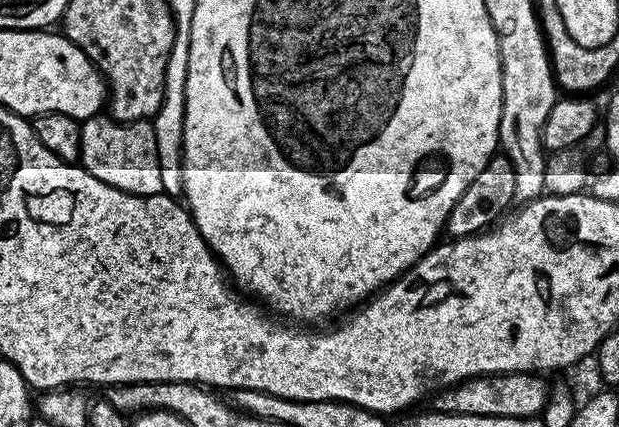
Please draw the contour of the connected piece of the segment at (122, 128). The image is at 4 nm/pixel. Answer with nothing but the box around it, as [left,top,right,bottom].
[79,115,164,197]

